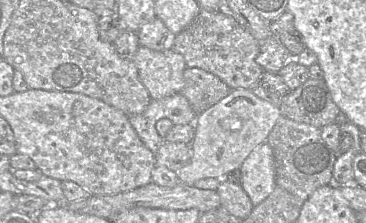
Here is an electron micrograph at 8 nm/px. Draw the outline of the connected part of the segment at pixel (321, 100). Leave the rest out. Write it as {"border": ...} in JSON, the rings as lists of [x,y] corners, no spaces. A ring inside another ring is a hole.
{"border":[[[309,78],[280,99],[281,115],[321,129],[337,123],[343,114],[323,80]]]}

